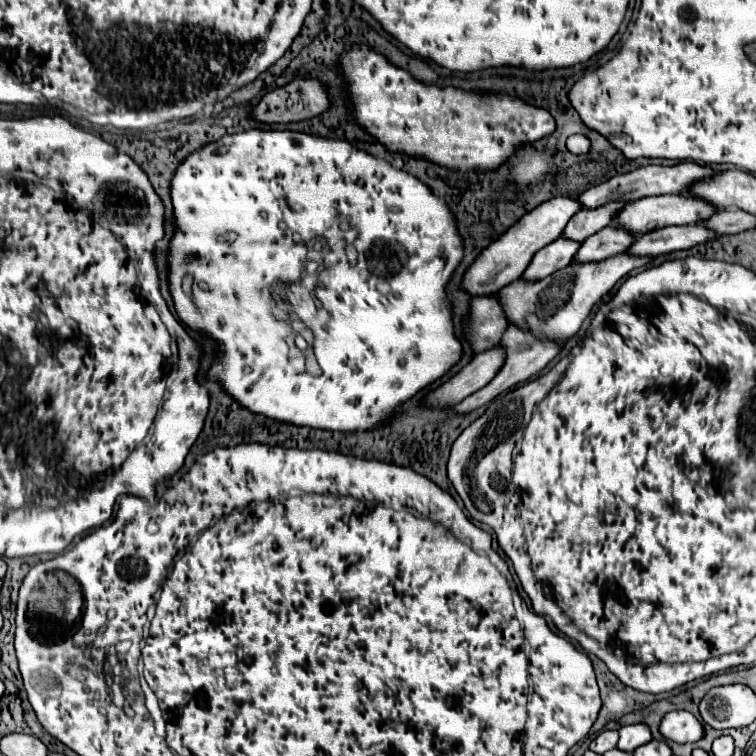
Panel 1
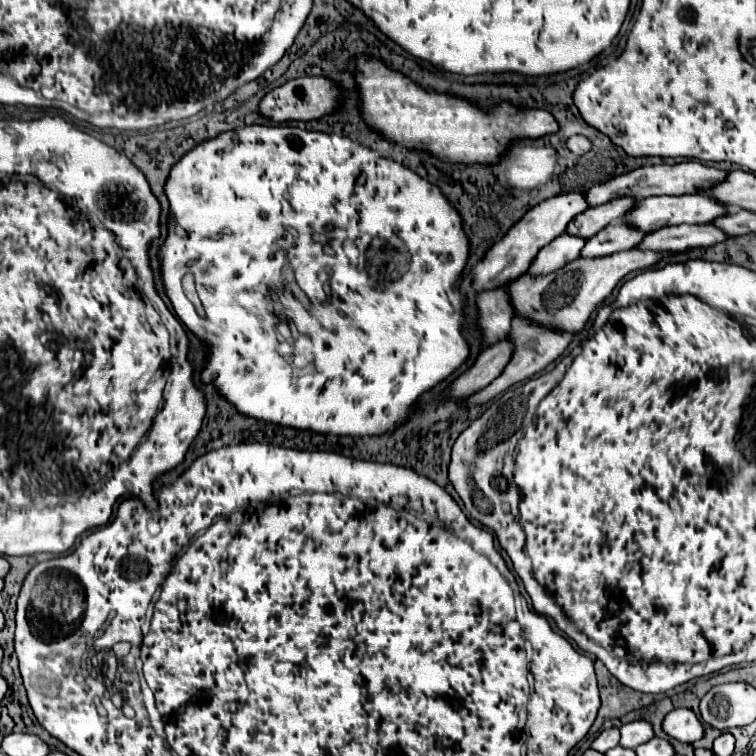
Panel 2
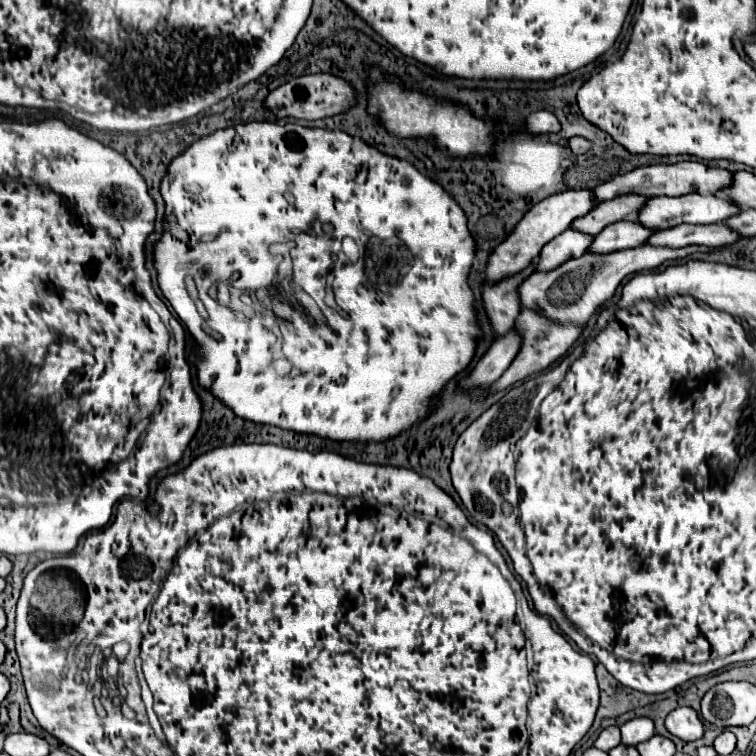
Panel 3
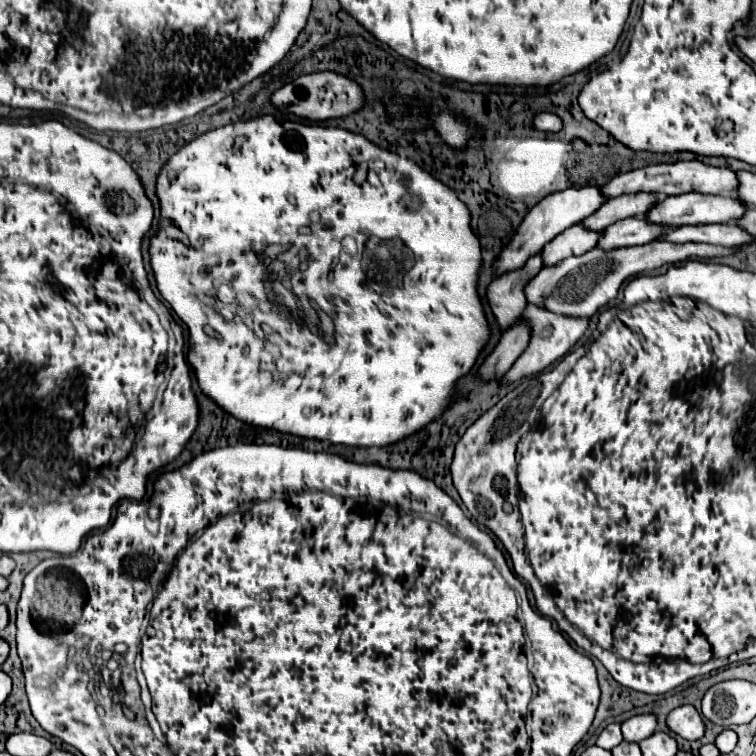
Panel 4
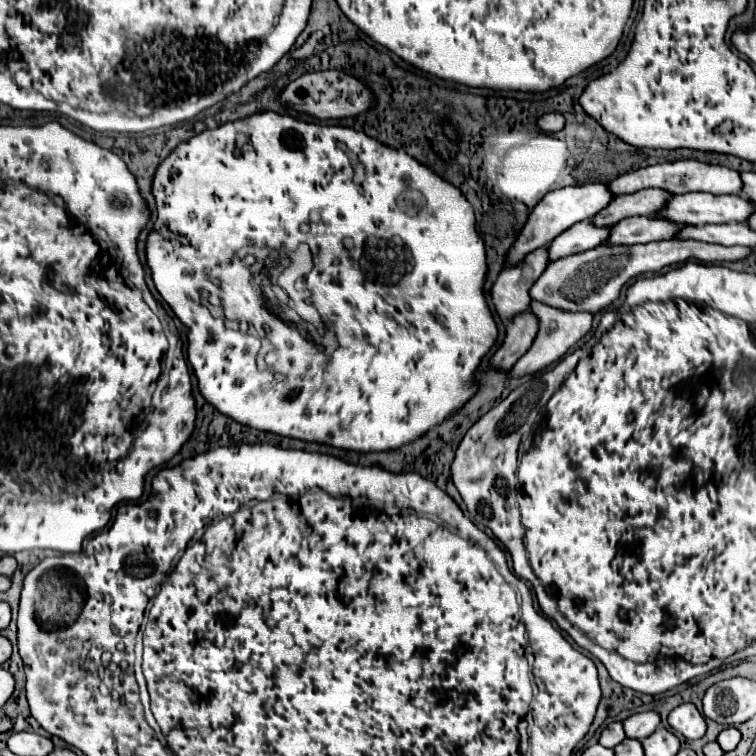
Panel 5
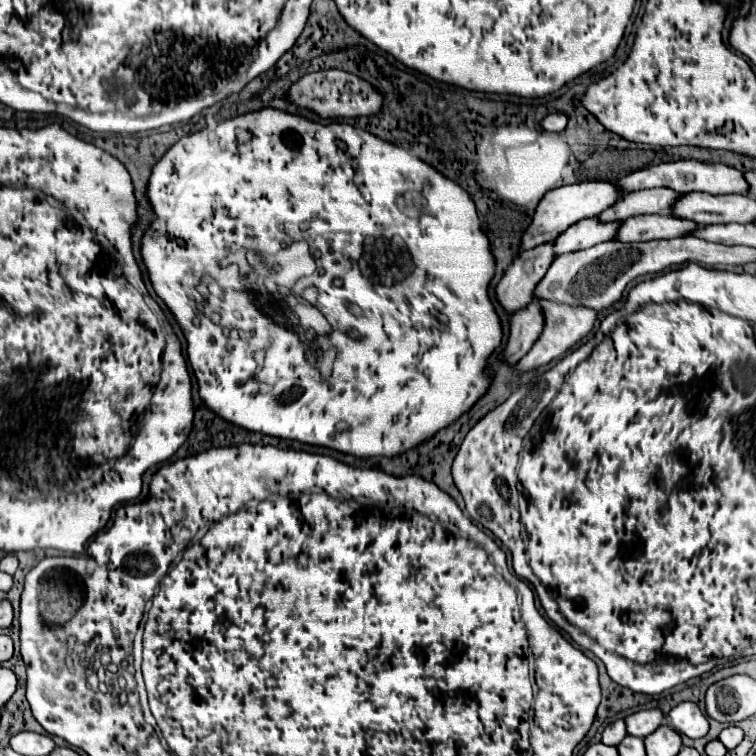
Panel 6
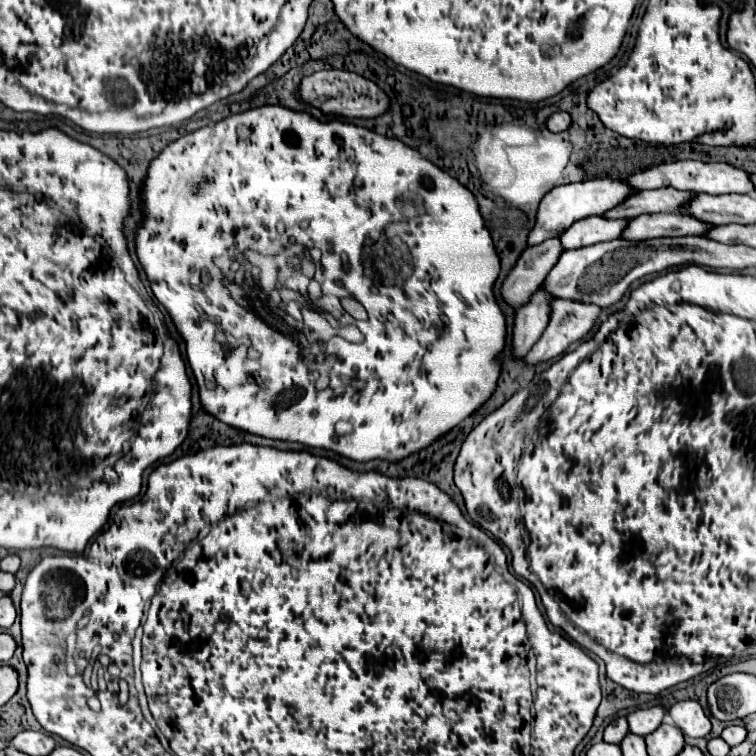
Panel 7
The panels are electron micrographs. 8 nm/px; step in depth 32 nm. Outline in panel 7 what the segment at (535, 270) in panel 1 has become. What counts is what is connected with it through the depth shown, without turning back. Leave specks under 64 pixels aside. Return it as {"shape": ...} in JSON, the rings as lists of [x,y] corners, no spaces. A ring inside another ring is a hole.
{"shape":[[[588,216],[588,218],[576,220],[560,236],[560,240],[564,240],[564,250],[590,246],[596,242],[620,238],[626,226],[628,226],[628,220],[608,220],[606,216]]]}

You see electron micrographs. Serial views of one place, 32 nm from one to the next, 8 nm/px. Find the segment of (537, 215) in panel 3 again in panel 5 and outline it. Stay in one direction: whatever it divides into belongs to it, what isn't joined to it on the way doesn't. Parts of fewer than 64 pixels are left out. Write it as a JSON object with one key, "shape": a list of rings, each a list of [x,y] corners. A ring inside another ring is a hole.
{"shape":[[[600,182],[576,184],[576,186],[566,186],[566,188],[558,188],[558,190],[548,192],[538,202],[538,206],[532,210],[532,214],[528,216],[528,222],[520,232],[520,240],[516,240],[516,248],[512,248],[512,256],[508,256],[508,264],[516,264],[516,260],[522,260],[534,248],[550,244],[558,234],[562,234],[572,224],[596,216],[596,212],[606,208],[612,200],[614,200],[612,190]]]}

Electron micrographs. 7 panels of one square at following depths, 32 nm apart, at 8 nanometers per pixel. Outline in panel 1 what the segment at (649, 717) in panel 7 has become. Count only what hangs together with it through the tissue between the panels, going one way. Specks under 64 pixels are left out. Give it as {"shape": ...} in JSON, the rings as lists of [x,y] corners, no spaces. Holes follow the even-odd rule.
{"shape":[[[628,724],[620,728],[620,740],[618,740],[618,748],[632,752],[636,750],[640,744],[646,744],[648,740],[652,740],[652,732],[646,724]]]}

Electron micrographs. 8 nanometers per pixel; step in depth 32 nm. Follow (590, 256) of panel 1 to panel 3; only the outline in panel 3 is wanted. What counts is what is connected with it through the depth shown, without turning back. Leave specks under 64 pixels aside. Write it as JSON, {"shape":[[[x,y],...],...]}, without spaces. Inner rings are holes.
{"shape":[[[620,220],[616,224],[610,224],[608,228],[604,228],[596,236],[596,240],[592,242],[592,248],[588,248],[588,252],[608,254],[608,252],[620,250],[620,248],[636,248],[640,244],[646,244],[646,240],[654,232],[656,230],[646,228],[636,220]]]}

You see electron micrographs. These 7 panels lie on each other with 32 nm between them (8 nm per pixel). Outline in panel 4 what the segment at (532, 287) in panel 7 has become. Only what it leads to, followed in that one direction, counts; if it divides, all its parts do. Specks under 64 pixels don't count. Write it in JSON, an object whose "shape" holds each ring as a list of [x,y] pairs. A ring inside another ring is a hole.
{"shape":[[[538,252],[530,256],[520,270],[504,272],[488,286],[486,290],[488,302],[492,306],[498,324],[504,330],[508,328],[508,324],[514,324],[514,320],[520,318],[520,314],[526,310],[528,300],[524,288],[534,276],[538,276],[542,268],[544,268],[544,260],[542,260],[542,252]]]}

